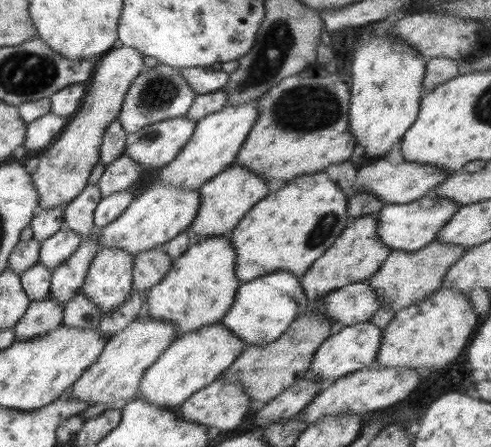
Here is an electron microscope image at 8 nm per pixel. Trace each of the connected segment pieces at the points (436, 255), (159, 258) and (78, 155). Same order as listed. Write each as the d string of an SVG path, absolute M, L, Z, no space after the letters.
M434 240L416 251L390 251L380 269L366 281L374 289L381 308L386 310L390 308L397 313L399 310L424 300L440 289L450 266L453 266L467 250L468 248L463 246Z
M160 246L152 250L145 250L134 257L133 288L144 293L158 284L170 271L173 258Z
M117 45L99 60L78 112L60 133L50 148L34 160L31 166L33 185L40 197L40 208L62 207L86 188L89 176L100 159L102 138L108 125L120 114L127 90L132 81L145 69L143 54L135 48Z

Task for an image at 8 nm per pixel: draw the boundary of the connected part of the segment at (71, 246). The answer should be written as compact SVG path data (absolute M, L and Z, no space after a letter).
M64 221L56 234L41 242L39 262L46 269L58 269L62 262L73 255L83 239L77 232L70 230Z

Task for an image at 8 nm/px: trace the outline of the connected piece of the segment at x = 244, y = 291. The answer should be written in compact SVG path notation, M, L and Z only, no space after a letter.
M278 271L240 284L234 302L221 323L241 338L246 346L266 346L278 340L294 320L308 312L309 305L300 278L290 272Z

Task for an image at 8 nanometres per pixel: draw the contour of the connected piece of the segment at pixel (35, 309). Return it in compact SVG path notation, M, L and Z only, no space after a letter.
M51 296L46 300L32 300L24 316L13 326L15 340L28 341L56 330L63 321L63 308L63 302Z

